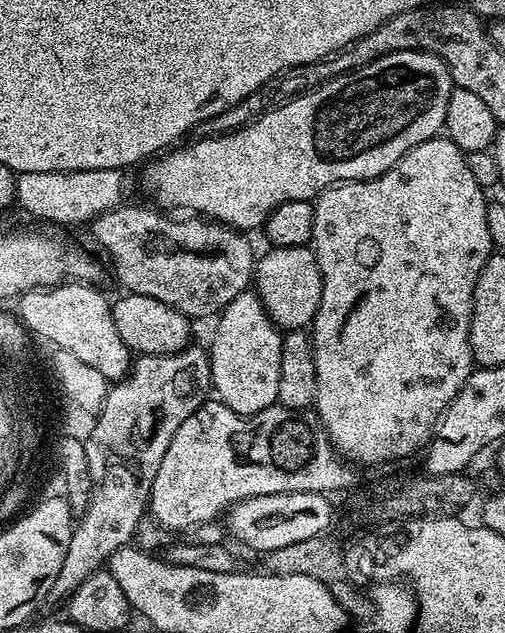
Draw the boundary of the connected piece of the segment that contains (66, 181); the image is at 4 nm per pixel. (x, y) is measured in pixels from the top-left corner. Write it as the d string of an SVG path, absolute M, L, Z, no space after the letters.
M114 169L22 173L16 180L16 204L28 215L46 222L85 225L123 203L124 176L123 171Z

